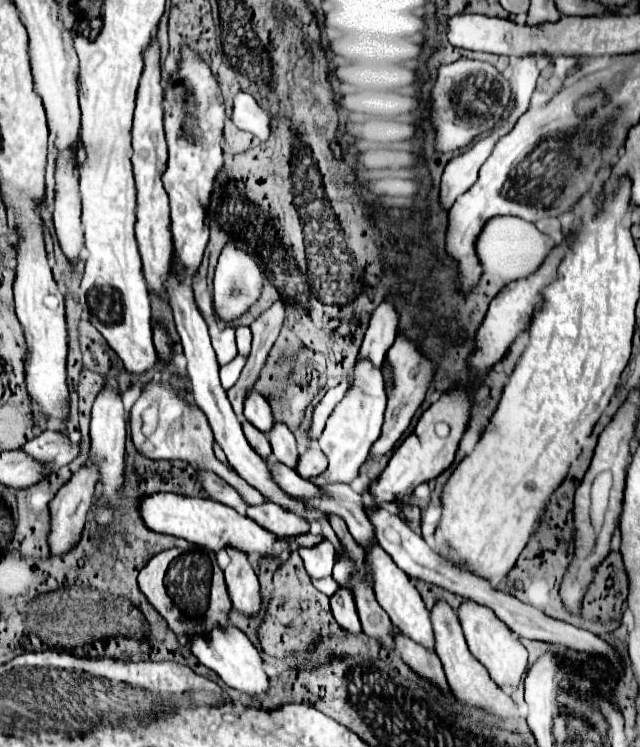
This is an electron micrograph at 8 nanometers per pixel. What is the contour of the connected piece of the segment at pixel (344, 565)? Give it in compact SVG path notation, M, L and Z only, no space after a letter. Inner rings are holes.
M342 558L342 560L336 562L336 566L334 566L334 580L338 582L338 586L350 588L350 584L348 584L350 572L354 572L354 564L348 558Z

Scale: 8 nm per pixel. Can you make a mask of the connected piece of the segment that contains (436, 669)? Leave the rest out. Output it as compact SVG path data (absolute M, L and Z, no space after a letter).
M394 628L394 636L392 636L392 644L394 648L400 652L402 660L406 660L406 664L410 668L414 668L414 672L418 672L422 678L430 680L432 684L440 686L442 690L448 690L448 682L444 678L444 670L440 664L440 658L434 650L428 650L422 644L416 644L414 640L410 640L406 634L402 634L398 628Z

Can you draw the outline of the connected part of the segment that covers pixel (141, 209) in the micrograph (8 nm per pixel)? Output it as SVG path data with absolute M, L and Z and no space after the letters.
M156 36L150 40L150 46L142 52L144 70L136 96L136 112L134 112L134 130L132 130L132 164L138 188L138 222L136 222L136 238L142 256L142 272L148 284L148 290L154 294L164 292L166 272L170 270L172 256L172 238L170 238L170 216L168 216L168 194L162 186L162 172L166 170L168 148L162 128L162 86L160 86L160 46Z

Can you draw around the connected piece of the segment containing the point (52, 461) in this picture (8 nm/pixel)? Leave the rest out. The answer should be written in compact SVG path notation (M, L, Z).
M58 430L42 432L34 440L26 442L22 450L26 450L32 458L48 464L50 472L58 472L62 466L70 464L80 454L80 446L74 444L66 432Z

